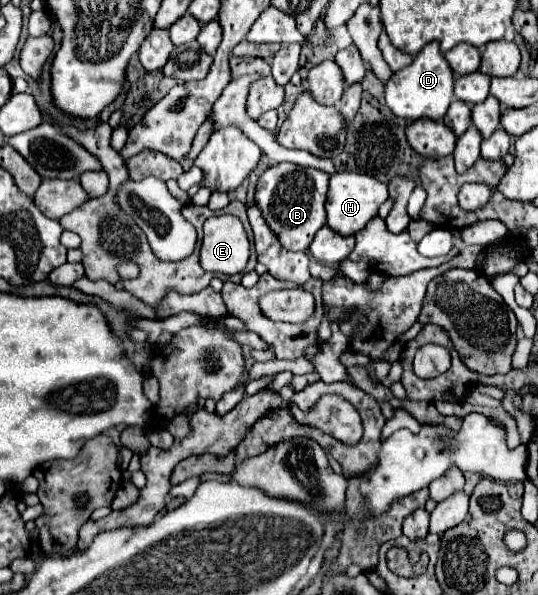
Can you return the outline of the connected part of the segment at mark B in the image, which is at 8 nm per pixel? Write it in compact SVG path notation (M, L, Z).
M280 162L272 168L268 168L256 184L256 206L262 212L262 218L272 228L274 236L280 240L282 248L286 250L308 250L314 234L326 224L326 210L324 200L328 192L328 180L330 176L314 170L304 168L290 162Z

